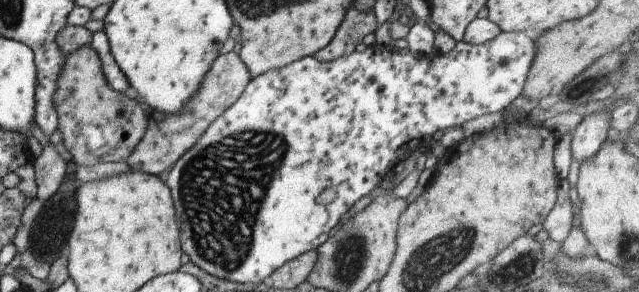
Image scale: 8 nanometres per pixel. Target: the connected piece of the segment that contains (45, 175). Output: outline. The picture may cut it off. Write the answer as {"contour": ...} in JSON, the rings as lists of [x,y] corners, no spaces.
{"contour":[[[52,146],[42,147],[40,155],[33,160],[33,176],[36,184],[35,197],[46,200],[58,189],[64,179],[64,162]]]}

